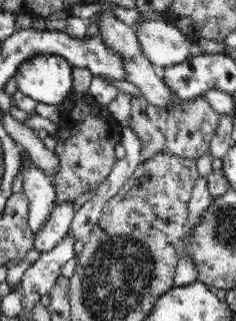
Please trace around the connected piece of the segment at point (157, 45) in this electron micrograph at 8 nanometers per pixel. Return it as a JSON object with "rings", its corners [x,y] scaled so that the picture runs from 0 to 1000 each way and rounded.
{"rings":[[[614,62],[572,78],[610,174],[661,209],[771,199],[809,174],[818,121],[703,65]]]}

